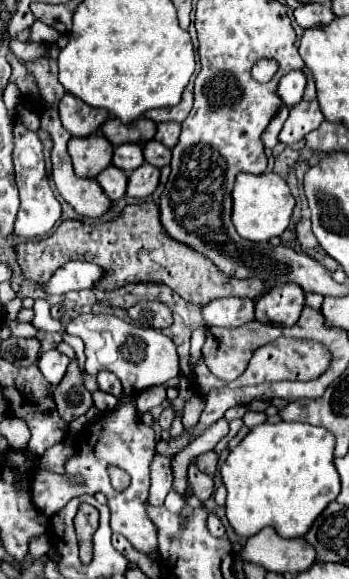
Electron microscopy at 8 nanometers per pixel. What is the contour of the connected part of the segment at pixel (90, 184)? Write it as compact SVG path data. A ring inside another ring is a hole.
M29 94L29 100L37 106L37 112L39 112L39 120L41 120L41 130L45 130L51 140L53 140L53 150L51 150L51 164L53 164L53 182L59 190L59 194L63 196L65 202L69 202L73 206L73 210L81 216L87 216L87 218L97 218L101 214L105 214L111 206L111 200L105 196L105 192L101 190L101 186L97 184L95 178L79 178L75 176L73 172L73 164L71 164L71 158L67 154L67 140L71 138L71 134L61 126L61 120L59 120L59 114L53 106L49 106L41 96L35 96L35 94Z

